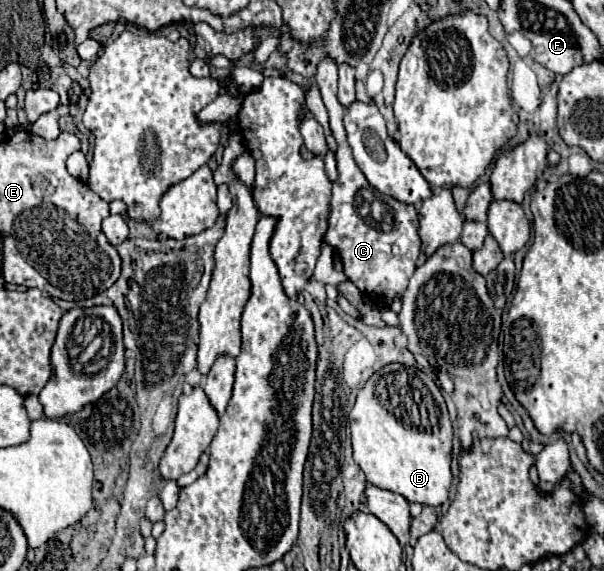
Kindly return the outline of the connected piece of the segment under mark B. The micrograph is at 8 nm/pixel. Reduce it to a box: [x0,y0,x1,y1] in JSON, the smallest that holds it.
[349,363,453,505]

